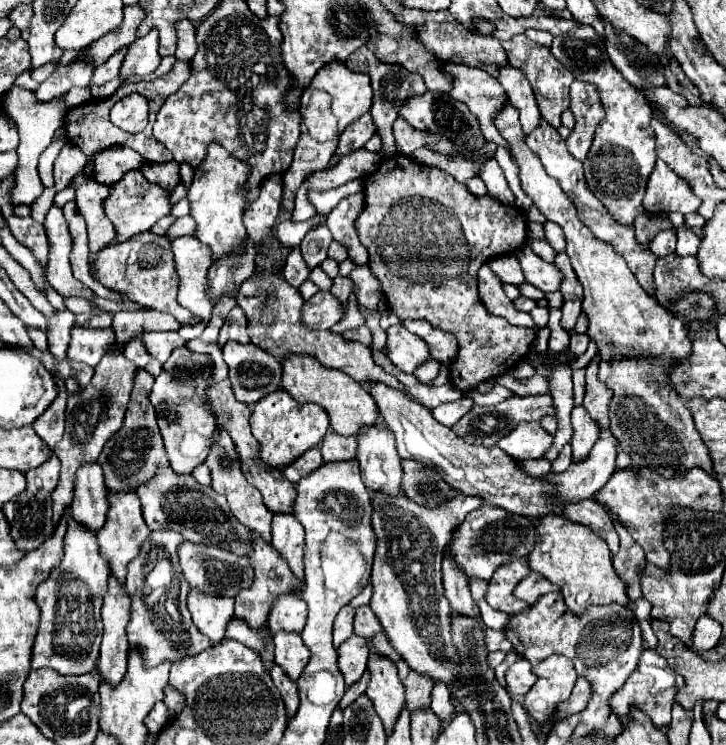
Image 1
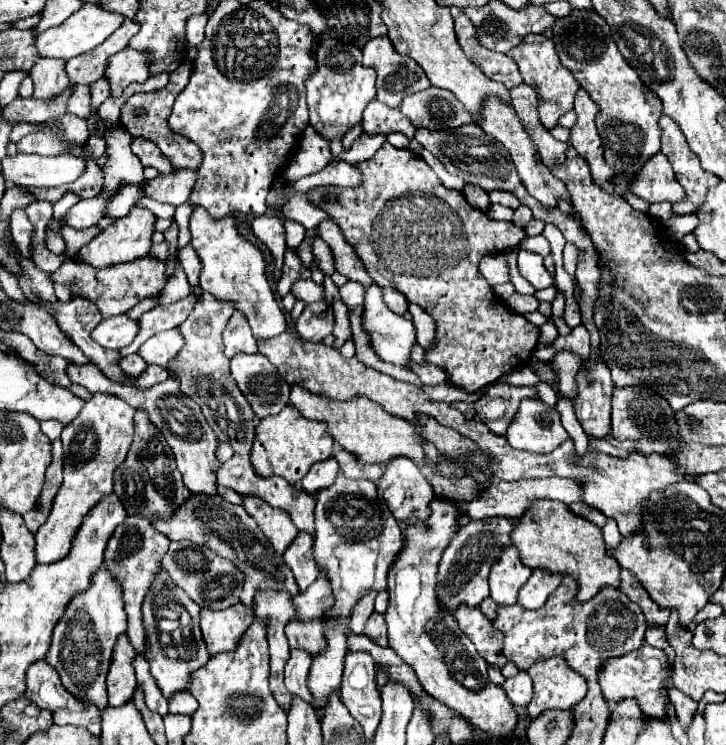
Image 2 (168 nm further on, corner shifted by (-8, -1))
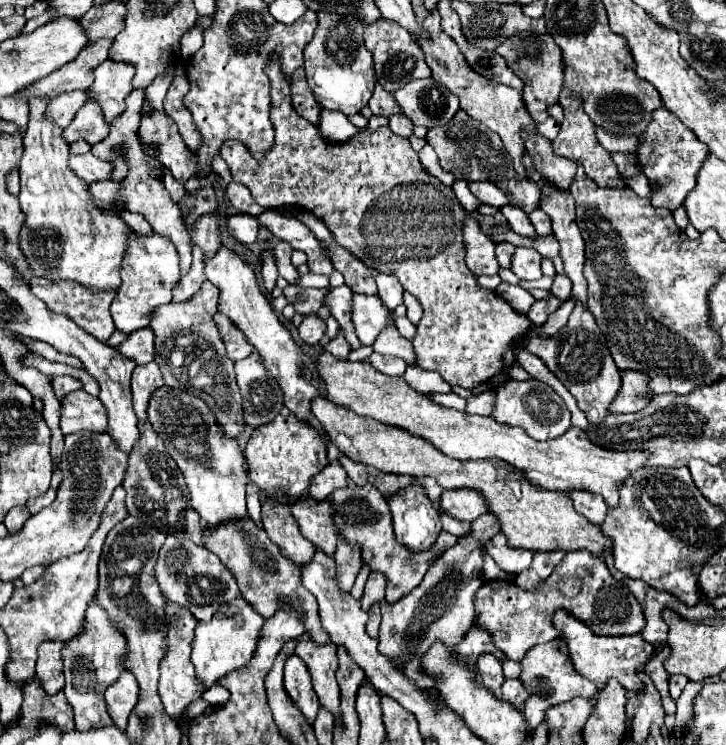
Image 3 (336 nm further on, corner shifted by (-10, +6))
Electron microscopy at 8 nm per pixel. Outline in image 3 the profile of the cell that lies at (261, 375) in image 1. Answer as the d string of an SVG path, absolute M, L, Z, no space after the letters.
M259 354L235 362L237 384L243 396L243 420L251 428L271 422L283 408L283 392L267 374Z

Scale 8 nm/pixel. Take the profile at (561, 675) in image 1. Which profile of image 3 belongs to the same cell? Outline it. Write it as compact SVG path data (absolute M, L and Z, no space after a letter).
M551 640L547 644L537 644L527 650L525 658L519 662L521 664L521 676L519 680L523 682L525 690L529 692L527 708L525 708L525 720L531 728L537 728L543 720L543 714L547 708L569 702L573 698L595 698L597 686L591 684L591 680L583 680L579 672L571 666L569 654L567 654L567 644L563 640Z

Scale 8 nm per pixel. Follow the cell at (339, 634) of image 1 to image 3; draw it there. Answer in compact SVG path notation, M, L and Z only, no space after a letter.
M371 572L369 580L365 584L365 594L361 598L363 610L369 610L371 604L375 604L377 600L385 598L385 576L381 572Z

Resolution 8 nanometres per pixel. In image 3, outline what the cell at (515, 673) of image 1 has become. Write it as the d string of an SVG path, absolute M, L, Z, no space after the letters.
M517 678L515 680L505 680L503 682L503 694L501 694L501 698L505 702L509 702L511 706L521 708L525 704L525 700L527 700L527 690L523 688L521 680L517 680Z

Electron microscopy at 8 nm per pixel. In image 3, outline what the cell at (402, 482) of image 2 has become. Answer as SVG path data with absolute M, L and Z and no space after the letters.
M405 486L389 498L397 542L411 552L431 548L441 532L441 518L421 486Z

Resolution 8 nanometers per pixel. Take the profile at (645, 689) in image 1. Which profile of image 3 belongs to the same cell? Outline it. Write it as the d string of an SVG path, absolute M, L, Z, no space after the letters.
M565 610L555 612L553 626L561 632L561 638L565 640L565 644L569 648L571 662L581 676L585 676L597 684L605 684L609 678L617 678L625 686L625 690L629 690L629 692L637 692L643 688L643 682L637 678L637 670L641 670L643 664L653 656L653 646L649 642L645 642L639 634L597 636L591 632L591 628L587 624L573 618Z

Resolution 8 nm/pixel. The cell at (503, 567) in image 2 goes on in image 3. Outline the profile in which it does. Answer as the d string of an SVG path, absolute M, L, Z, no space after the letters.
M495 534L487 546L487 554L497 562L497 566L509 574L519 574L531 566L533 552L521 550L521 548L509 548L503 534Z

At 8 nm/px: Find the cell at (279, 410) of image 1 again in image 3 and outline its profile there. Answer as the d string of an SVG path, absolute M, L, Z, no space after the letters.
M285 412L275 416L275 420L263 428L253 430L245 446L245 456L249 462L249 480L261 490L261 494L291 506L307 492L311 478L327 464L327 444L317 428L301 424L295 416Z

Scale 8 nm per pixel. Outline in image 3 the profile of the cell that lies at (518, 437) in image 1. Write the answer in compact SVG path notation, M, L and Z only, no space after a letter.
M529 378L525 382L507 380L507 384L499 384L495 388L495 412L491 414L497 422L505 422L509 426L523 428L531 438L535 440L549 440L565 434L565 430L571 426L569 422L569 410L559 394L553 392L551 386L547 386L541 380Z

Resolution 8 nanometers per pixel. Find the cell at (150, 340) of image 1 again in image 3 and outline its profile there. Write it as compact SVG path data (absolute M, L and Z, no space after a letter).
M141 328L135 330L127 336L127 340L123 344L119 344L119 348L115 348L121 356L135 360L137 364L147 364L153 360L153 332L151 328Z

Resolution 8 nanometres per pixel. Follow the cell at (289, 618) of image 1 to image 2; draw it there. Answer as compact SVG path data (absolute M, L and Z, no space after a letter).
M291 619L285 625L285 635L289 639L289 647L305 649L311 655L317 655L321 649L325 649L325 629L321 619L311 619L309 623Z

